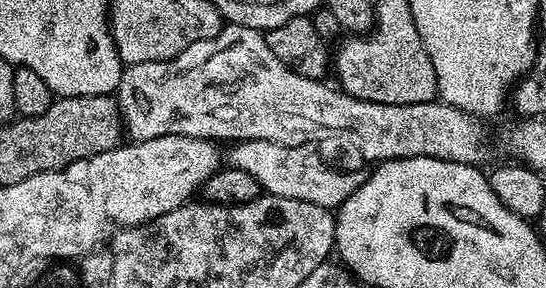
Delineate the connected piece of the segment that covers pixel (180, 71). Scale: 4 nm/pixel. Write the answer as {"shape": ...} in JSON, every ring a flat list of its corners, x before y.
{"shape":[[226,24,218,35,189,44,175,58,127,65,122,71,116,101,125,133,135,142,156,140,160,136,192,136,211,140,259,138,283,146,286,126,290,126,290,130,306,126,310,134,318,134,318,106,314,106,314,98,322,98,322,102,334,98,334,94,326,94,326,85,325,81,305,78,280,64,280,60,272,56,263,31]]}

